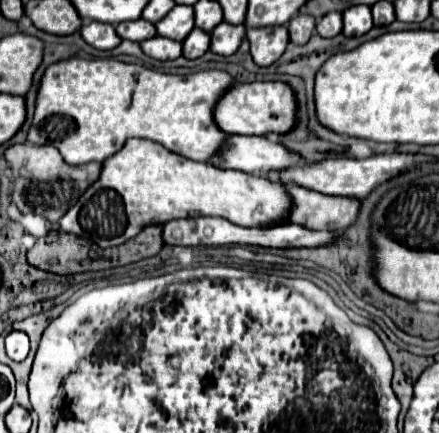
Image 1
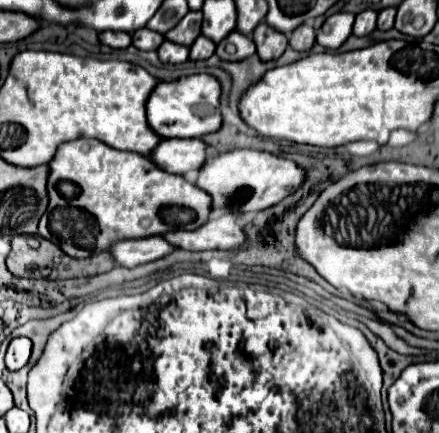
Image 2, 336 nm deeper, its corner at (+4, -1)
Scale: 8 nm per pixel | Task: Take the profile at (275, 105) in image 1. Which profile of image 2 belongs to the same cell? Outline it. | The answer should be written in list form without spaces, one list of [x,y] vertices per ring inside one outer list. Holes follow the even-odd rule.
[[[206,73],[182,77],[178,81],[170,81],[170,83],[160,83],[156,87],[156,91],[152,91],[152,95],[146,103],[148,123],[158,135],[162,135],[166,139],[170,139],[170,137],[190,139],[190,137],[202,137],[202,135],[214,133],[222,127],[220,95],[222,95],[220,81]]]

